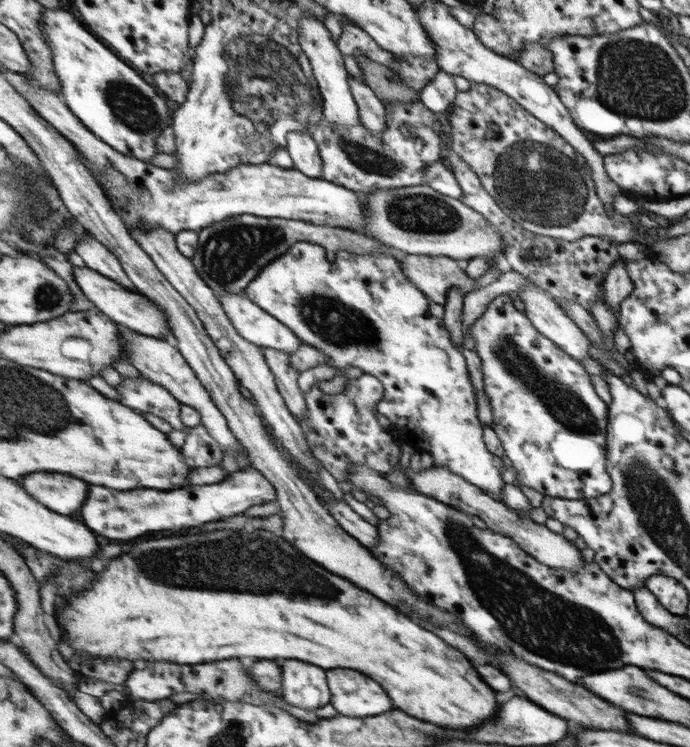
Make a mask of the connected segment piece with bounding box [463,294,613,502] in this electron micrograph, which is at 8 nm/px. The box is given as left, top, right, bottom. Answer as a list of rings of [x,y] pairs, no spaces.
[[[508,294],[492,299],[480,318],[463,330],[470,333],[484,372],[484,392],[492,408],[492,430],[502,442],[506,459],[517,472],[521,485],[553,498],[584,502],[602,497],[612,488],[606,474],[606,424],[608,406],[595,391],[594,379],[580,360],[572,358],[552,339],[540,334],[526,314],[514,308]]]

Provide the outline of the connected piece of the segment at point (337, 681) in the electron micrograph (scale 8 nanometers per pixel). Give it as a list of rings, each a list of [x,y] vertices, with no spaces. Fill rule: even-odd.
[[[328,670],[328,682],[332,682],[332,706],[344,716],[364,718],[378,716],[392,710],[392,702],[386,692],[368,676],[354,670]]]

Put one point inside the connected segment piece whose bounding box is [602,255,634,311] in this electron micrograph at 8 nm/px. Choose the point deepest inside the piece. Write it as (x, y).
(618, 285)

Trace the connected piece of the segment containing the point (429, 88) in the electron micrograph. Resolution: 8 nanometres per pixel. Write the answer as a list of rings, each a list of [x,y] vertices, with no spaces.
[[[441,69],[419,92],[419,99],[432,112],[444,112],[451,108],[456,98],[456,86],[452,75],[443,72]]]

